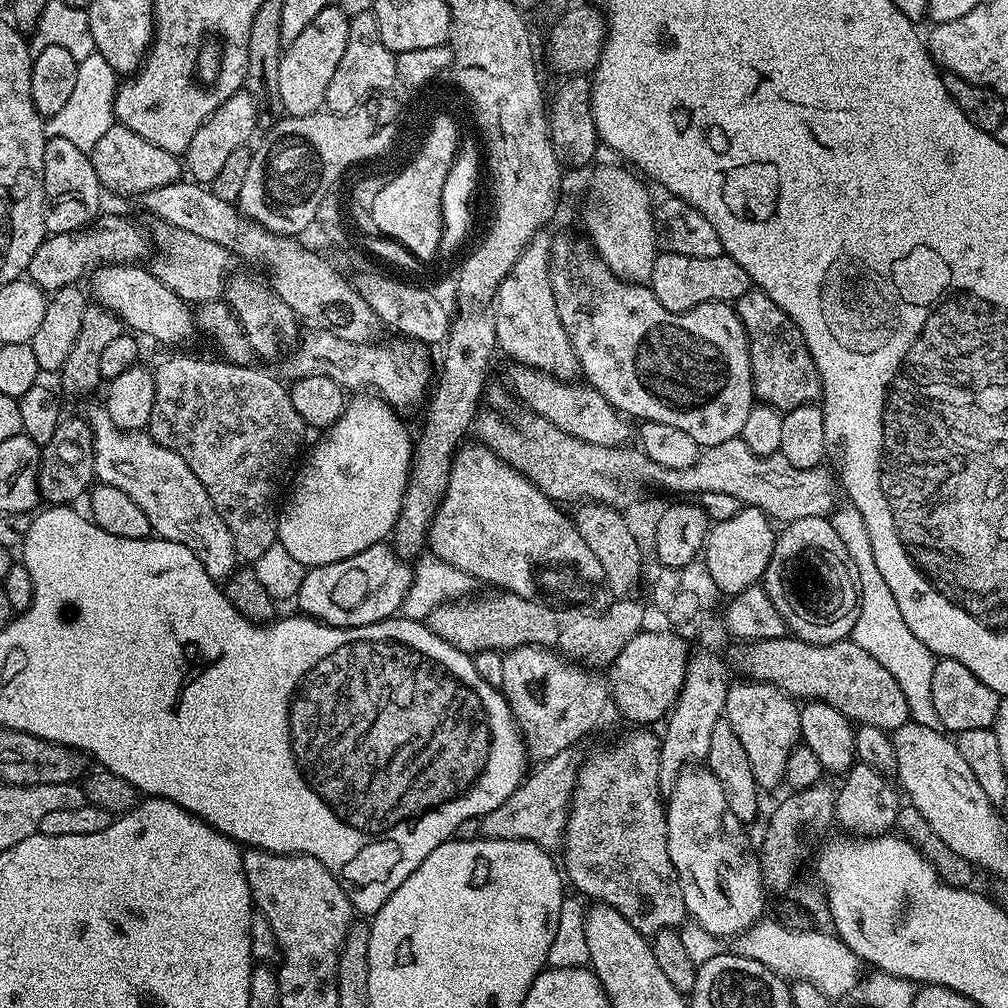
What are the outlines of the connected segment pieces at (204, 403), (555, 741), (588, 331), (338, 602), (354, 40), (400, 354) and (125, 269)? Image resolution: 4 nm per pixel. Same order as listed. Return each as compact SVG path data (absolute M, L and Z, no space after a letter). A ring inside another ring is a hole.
M172 356L169 360L164 360L160 365L154 368L154 410L150 414L150 422L147 426L147 433L166 450L174 450L194 470L194 478L206 486L206 494L210 494L210 502L218 510L222 522L226 522L226 530L230 530L230 538L234 538L234 550L237 557L244 562L254 562L270 550L270 546L277 543L276 539L276 518L278 515L278 497L280 492L280 479L284 476L284 471L288 468L288 463L292 460L292 455L300 448L300 443L304 440L306 425L304 419L294 410L292 393L276 376L271 376L264 368L256 368L252 364L229 364L223 358L216 360L199 360L196 356Z
M527 644L503 653L503 679L499 689L508 700L508 709L516 719L529 761L543 762L554 758L554 754L569 751L573 747L571 744L578 743L599 722L604 707L609 707L610 693L605 677L596 672L599 671L588 666L577 666L565 659L561 653L553 652L551 648L541 648L539 644Z
M552 236L552 253L548 257L548 273L554 292L554 302L558 310L558 318L562 318L562 326L566 326L566 334L570 334L572 348L578 354L580 371L583 379L606 398L606 402L613 404L619 412L624 413L629 418L635 418L637 421L652 420L656 424L665 424L666 426L678 426L678 430L686 430L690 438L700 445L701 449L713 448L727 440L735 440L739 437L742 426L746 418L750 415L750 410L754 407L754 393L752 390L752 363L750 362L750 350L748 349L748 335L738 318L735 307L731 303L723 300L714 302L702 302L702 306L694 306L685 312L671 312L654 298L651 287L643 284L629 284L626 280L619 280L602 262L600 253L592 247L587 239L579 240L576 236Z
M375 544L342 562L308 568L300 578L294 603L303 615L335 628L370 626L393 619L403 609L413 575L409 561L397 556L395 548Z
M375 11L363 12L349 19L350 38L346 42L346 50L342 53L342 62L338 62L338 70L334 70L334 78L330 78L330 86L326 86L324 108L332 113L347 113L364 100L377 94L389 91L391 84L397 83L396 53L386 48L382 42L382 34L378 34L378 18Z
M312 330L291 353L292 361L288 368L296 378L322 374L326 378L334 378L334 382L338 382L345 390L375 390L393 406L416 404L420 399L423 401L434 376L434 368L432 372L432 364L424 353L425 345L420 342L400 342L404 344L392 344L387 348L380 343L355 344L346 338L338 338L338 334L333 332Z
M105 264L97 267L91 276L91 299L120 317L121 325L125 329L141 337L153 336L162 344L180 344L192 335L197 335L198 324L194 319L193 309L174 294L173 290L164 286L147 267L135 264Z

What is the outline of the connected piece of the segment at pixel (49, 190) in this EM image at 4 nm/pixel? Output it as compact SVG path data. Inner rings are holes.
M54 137L44 142L44 231L79 232L97 219L102 185L87 151L66 138ZM97 211L97 212L96 212Z

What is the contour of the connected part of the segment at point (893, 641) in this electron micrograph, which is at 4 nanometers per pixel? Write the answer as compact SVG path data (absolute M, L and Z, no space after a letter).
M851 506L837 507L831 517L834 530L838 530L838 538L842 538L842 546L846 546L846 554L856 567L856 578L860 590L860 609L854 622L851 640L866 654L871 654L890 674L894 674L894 682L902 686L902 694L906 694L908 715L911 723L930 726L930 730L944 732L942 722L938 722L938 714L934 711L934 697L930 695L930 682L934 678L934 666L937 657L910 631L910 626L902 618L902 610L898 610L898 602L894 602L894 594L890 594L890 586L886 586L886 578L874 563L874 549L870 546L870 530L866 530L866 522L862 522L862 514Z

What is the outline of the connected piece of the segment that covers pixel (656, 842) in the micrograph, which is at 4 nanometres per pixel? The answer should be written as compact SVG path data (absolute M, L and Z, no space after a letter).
M652 730L632 731L636 732L630 733L621 744L604 748L579 765L564 827L562 872L567 883L581 892L581 897L589 896L589 901L608 904L618 910L634 930L651 938L658 932L679 929L685 923L686 909L668 849L668 814L660 787L661 737L657 733L655 736Z

